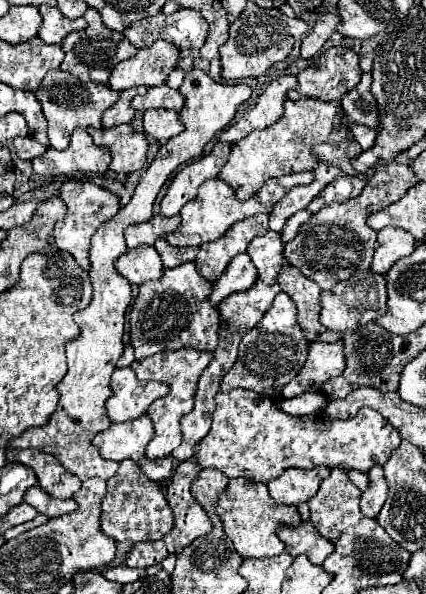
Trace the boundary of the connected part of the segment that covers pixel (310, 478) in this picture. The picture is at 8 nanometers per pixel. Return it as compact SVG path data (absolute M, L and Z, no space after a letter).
M286 469L274 481L268 481L268 489L274 501L280 505L300 505L314 497L320 489L324 477L330 475L330 469Z

